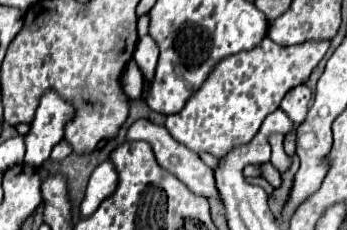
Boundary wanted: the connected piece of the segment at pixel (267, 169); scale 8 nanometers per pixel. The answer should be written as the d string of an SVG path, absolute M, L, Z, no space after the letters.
M271 161L269 163L261 163L259 165L261 167L261 175L269 181L269 183L273 183L273 185L279 185L279 181L281 181L281 175L279 175L279 171L271 165Z

